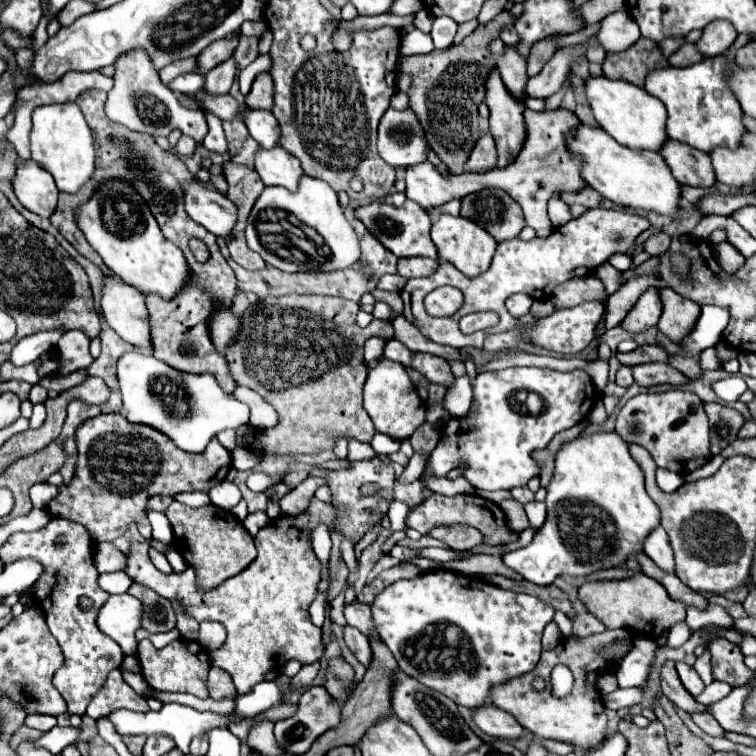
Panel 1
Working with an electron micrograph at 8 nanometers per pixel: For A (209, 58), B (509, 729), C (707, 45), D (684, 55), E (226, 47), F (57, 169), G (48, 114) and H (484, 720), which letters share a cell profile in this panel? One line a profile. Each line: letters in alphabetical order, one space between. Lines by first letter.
A E
B H
C
D
F G

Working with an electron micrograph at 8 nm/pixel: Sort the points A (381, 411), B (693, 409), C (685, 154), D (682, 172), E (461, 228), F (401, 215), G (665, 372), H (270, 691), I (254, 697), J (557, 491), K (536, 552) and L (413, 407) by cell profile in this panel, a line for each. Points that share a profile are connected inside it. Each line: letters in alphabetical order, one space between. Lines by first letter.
A L
B
C D
E
F
G
H I
J K

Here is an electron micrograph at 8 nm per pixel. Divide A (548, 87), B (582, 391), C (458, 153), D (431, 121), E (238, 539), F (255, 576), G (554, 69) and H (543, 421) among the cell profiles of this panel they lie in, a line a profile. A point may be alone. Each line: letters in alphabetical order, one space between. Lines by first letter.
A G
B H
C D
E
F

